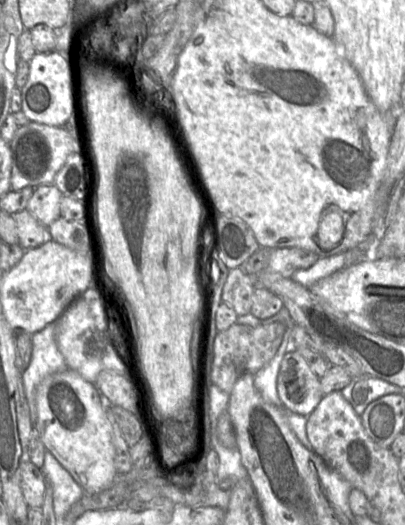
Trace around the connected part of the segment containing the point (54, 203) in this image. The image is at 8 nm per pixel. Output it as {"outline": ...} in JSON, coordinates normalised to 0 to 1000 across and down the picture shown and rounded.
{"outline":[[[104,352],[84,360],[64,400],[104,429],[121,432],[148,411],[148,383],[156,370],[133,352]]]}

